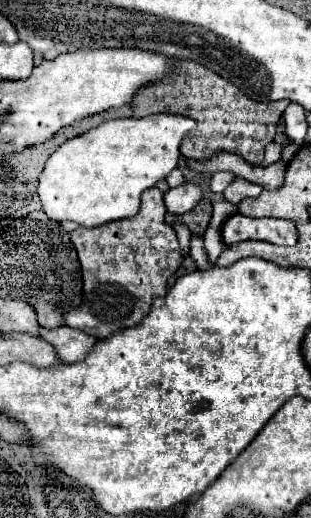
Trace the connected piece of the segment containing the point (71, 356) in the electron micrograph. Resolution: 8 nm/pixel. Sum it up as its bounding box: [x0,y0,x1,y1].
[41,327,97,363]

